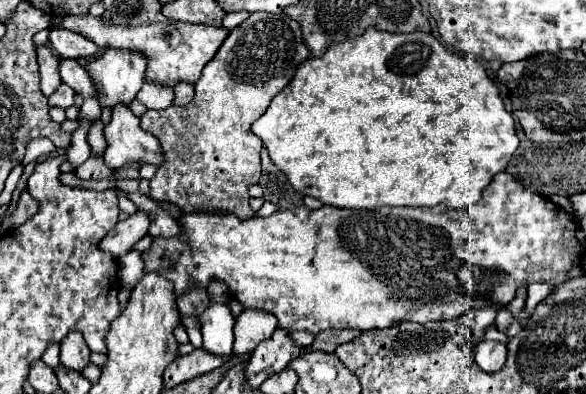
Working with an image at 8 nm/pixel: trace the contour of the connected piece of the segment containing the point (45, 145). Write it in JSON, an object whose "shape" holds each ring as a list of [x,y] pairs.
{"shape":[[[37,138],[37,140],[31,140],[31,142],[27,144],[27,152],[25,152],[21,164],[25,166],[25,164],[33,162],[37,156],[41,156],[41,154],[51,154],[51,152],[55,152],[55,144],[53,144],[49,138]]]}

